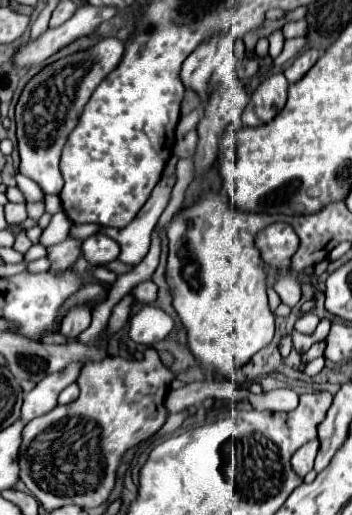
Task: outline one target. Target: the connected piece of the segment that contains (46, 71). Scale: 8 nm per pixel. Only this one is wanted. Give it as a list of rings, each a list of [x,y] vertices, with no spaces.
[[[104,37],[96,45],[92,45],[90,49],[76,51],[72,55],[66,55],[66,57],[42,67],[22,89],[22,95],[16,103],[16,127],[18,127],[16,135],[18,135],[18,149],[20,149],[20,173],[24,173],[32,181],[40,183],[40,187],[46,195],[58,195],[60,193],[62,173],[60,173],[58,163],[60,163],[62,147],[64,147],[68,135],[72,133],[72,129],[76,127],[90,95],[94,93],[98,83],[118,65],[118,61],[122,59],[122,53],[124,53],[124,43],[120,39]]]

